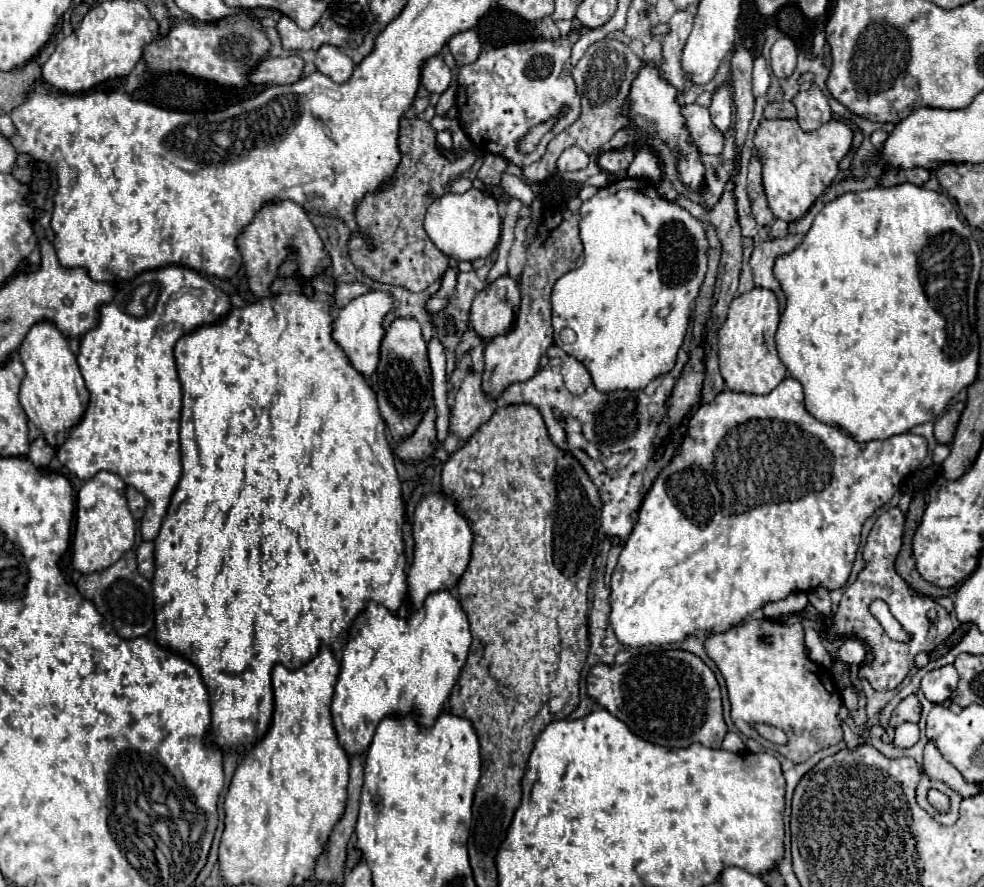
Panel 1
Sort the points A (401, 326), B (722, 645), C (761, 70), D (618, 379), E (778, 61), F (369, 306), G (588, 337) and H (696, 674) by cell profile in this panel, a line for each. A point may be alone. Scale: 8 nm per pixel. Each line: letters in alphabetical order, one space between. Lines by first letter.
A
B
C
D G
E
F
H

